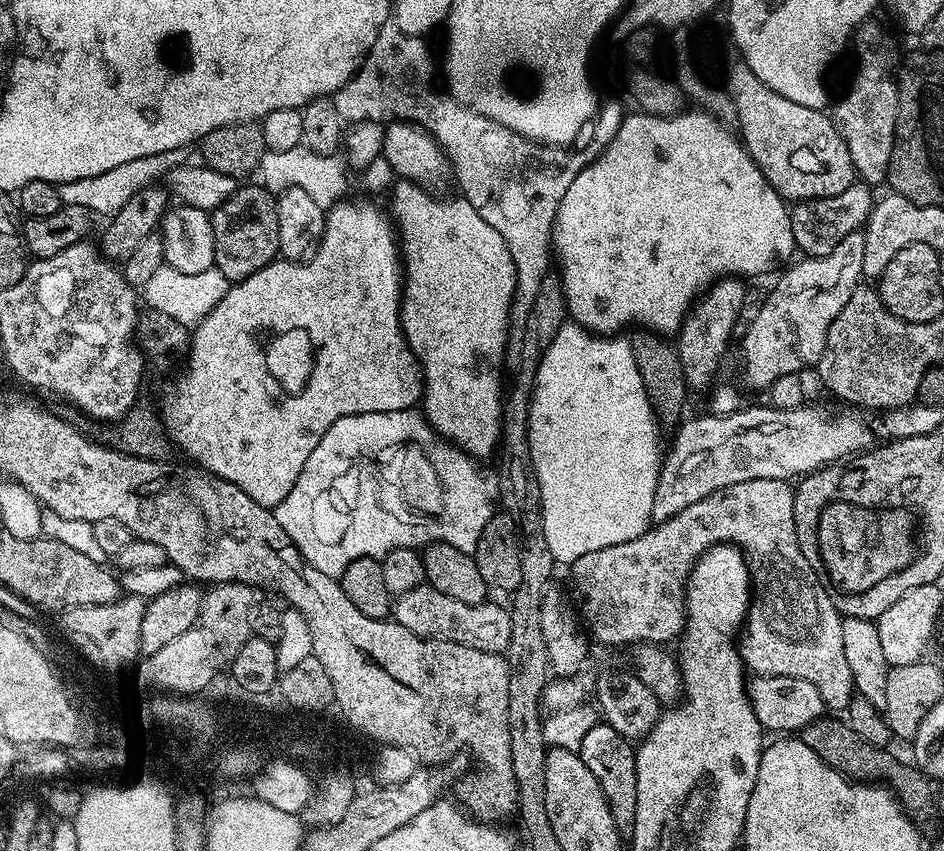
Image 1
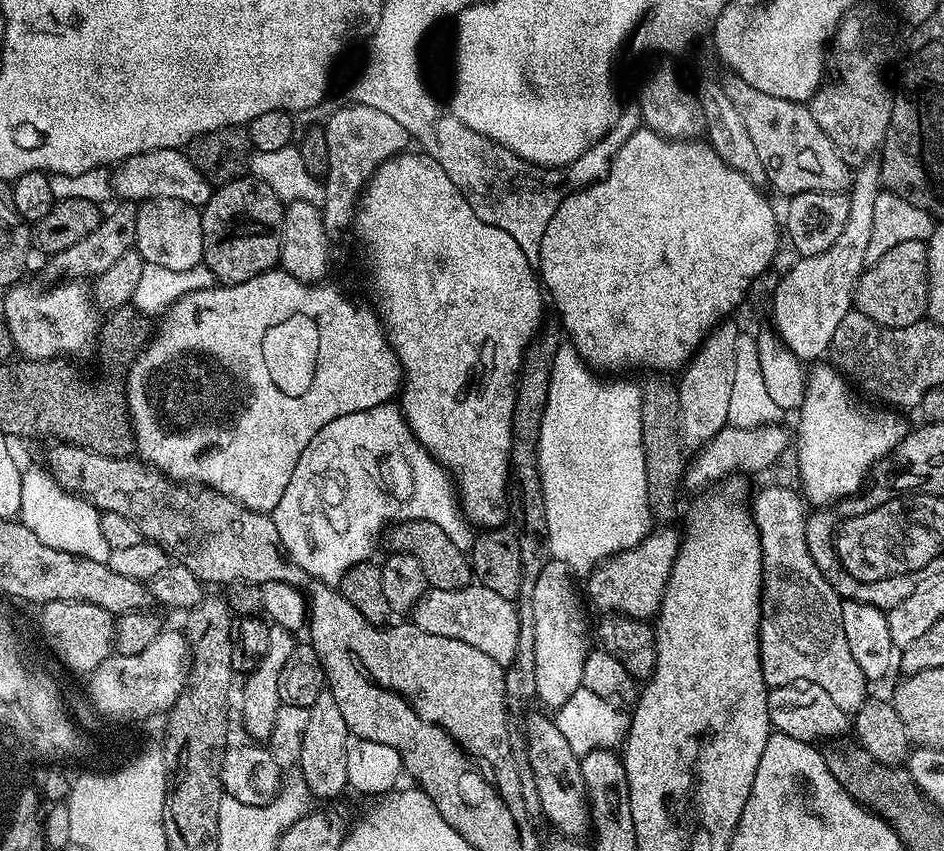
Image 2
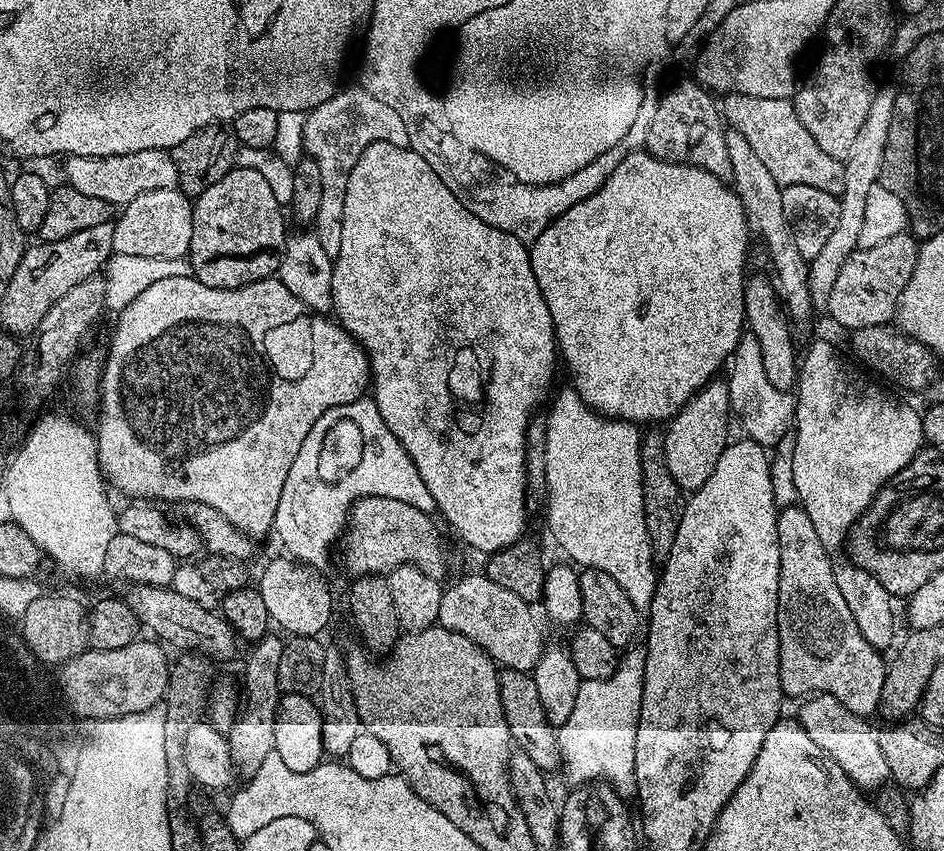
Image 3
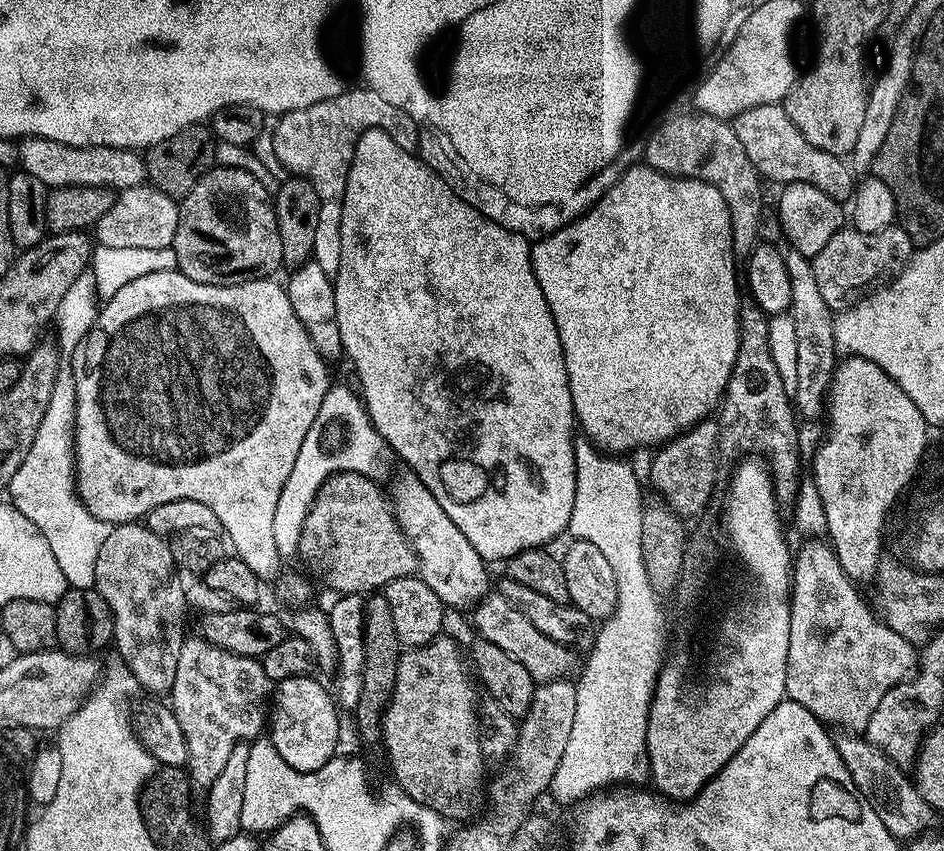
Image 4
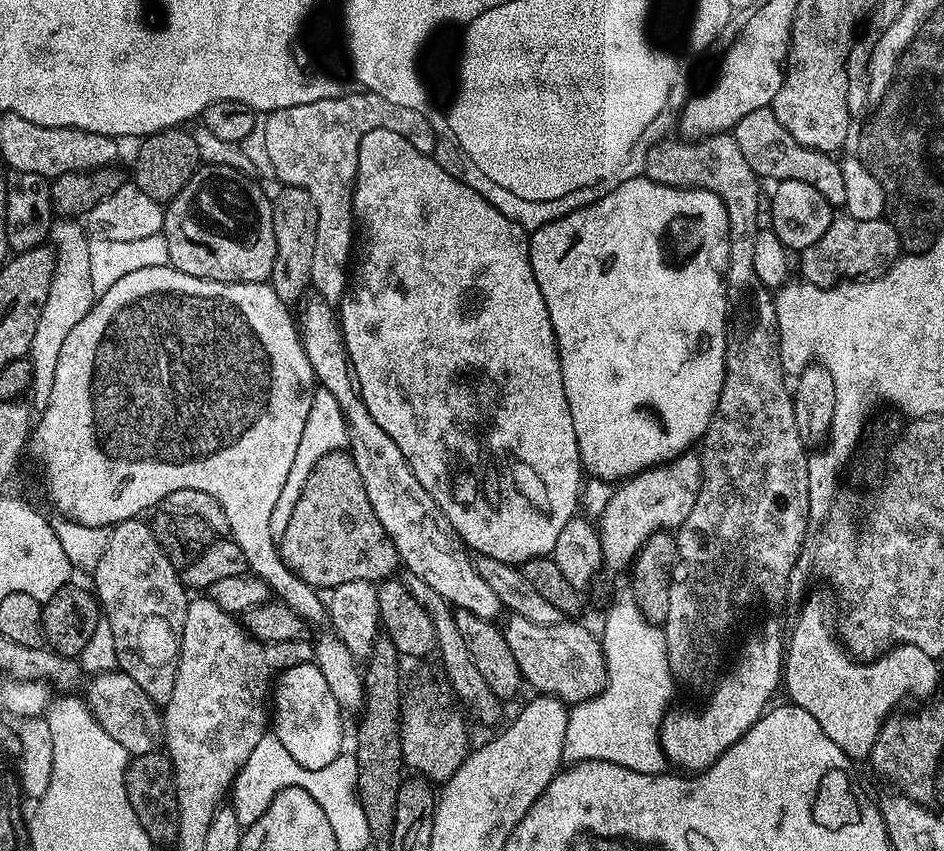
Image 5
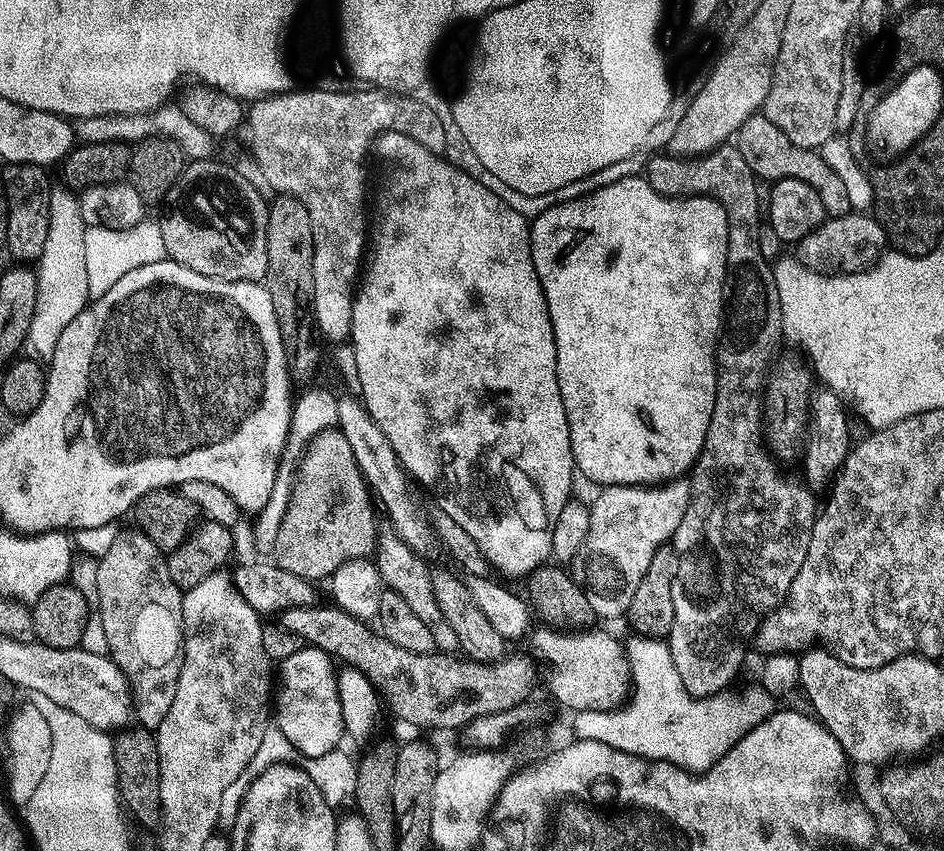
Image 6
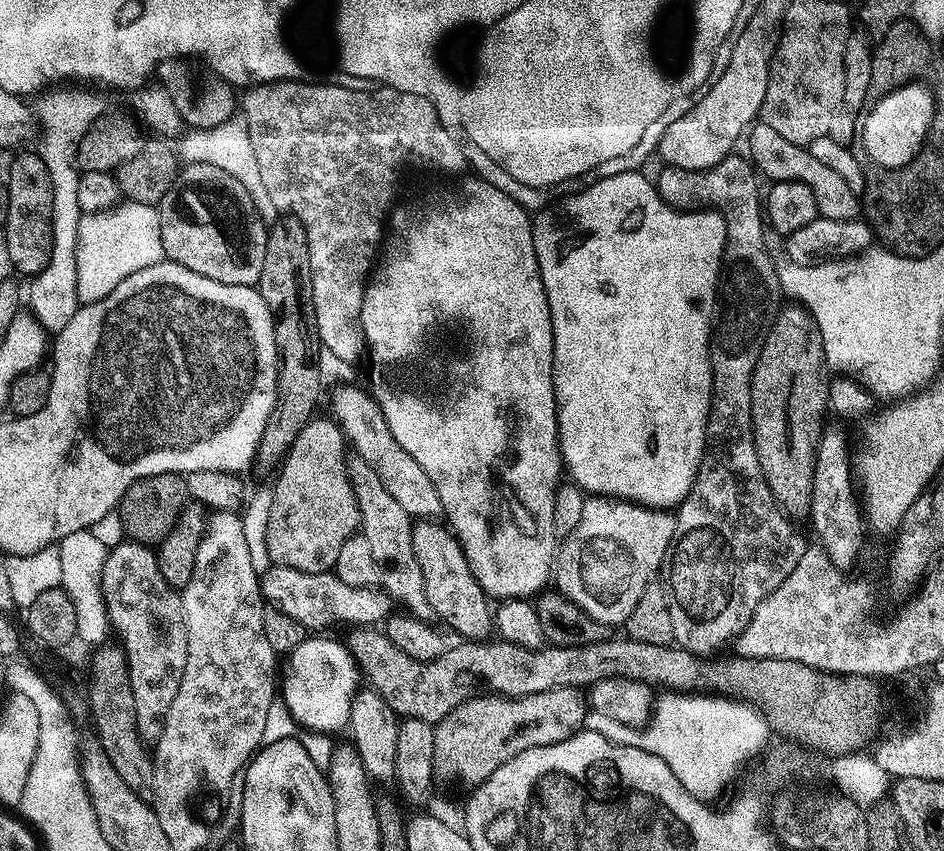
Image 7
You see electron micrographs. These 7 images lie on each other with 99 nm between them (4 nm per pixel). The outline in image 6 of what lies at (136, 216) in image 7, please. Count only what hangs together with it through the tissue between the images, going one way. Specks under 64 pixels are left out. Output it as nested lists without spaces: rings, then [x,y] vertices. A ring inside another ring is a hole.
[[[145,218],[129,228],[89,228],[86,230],[86,286],[89,297],[106,294],[122,274],[165,259],[162,230],[155,219]]]

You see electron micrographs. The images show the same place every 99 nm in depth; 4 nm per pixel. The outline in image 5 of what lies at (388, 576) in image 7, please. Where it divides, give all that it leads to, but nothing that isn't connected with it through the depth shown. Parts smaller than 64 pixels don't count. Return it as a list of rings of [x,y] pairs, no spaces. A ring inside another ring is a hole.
[[[409,575],[406,583],[410,594],[414,594],[414,598],[418,598],[418,602],[422,602],[422,610],[426,610],[426,614],[430,614],[430,622],[434,622],[436,652],[438,657],[440,656],[441,662],[444,663],[445,673],[443,672],[443,675],[446,677],[455,699],[463,705],[466,712],[466,707],[468,707],[467,715],[469,717],[472,715],[478,723],[485,724],[488,728],[494,727],[500,720],[502,702],[496,697],[494,690],[490,690],[490,686],[486,686],[482,674],[478,674],[478,666],[474,666],[474,662],[470,658],[470,650],[458,630],[458,622],[452,605],[446,598],[442,598],[442,594],[430,590],[430,586],[426,586],[426,582],[422,582],[422,578]]]

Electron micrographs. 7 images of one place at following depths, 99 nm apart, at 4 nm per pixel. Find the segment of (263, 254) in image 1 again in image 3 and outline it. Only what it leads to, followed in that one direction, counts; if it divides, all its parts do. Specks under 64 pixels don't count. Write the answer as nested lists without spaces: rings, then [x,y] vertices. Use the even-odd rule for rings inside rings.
[[[235,166],[229,167],[229,172],[223,176],[223,174],[217,175],[213,179],[212,183],[206,186],[206,190],[202,190],[202,194],[195,197],[192,205],[192,221],[194,222],[193,233],[190,234],[190,250],[186,257],[189,264],[192,265],[192,275],[200,280],[206,286],[211,288],[241,288],[247,284],[253,284],[259,280],[266,280],[275,277],[280,270],[280,263],[284,257],[284,247],[288,245],[288,238],[290,235],[289,229],[284,229],[284,216],[282,211],[282,205],[278,198],[275,197],[274,191],[271,189],[271,184],[258,173],[252,169],[242,169]]]

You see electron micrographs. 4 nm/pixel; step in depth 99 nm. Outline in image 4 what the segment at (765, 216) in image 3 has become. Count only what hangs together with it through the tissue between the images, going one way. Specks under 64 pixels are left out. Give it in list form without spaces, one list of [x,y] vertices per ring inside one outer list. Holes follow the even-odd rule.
[[[789,251],[784,261],[790,274],[790,290],[788,291],[790,315],[796,331],[794,408],[803,419],[804,416],[808,420],[816,420],[819,416],[821,419],[826,412],[828,390],[832,387],[832,375],[838,363],[838,349],[832,330],[834,312],[818,291],[818,282],[814,282],[814,272],[809,257],[800,252]]]

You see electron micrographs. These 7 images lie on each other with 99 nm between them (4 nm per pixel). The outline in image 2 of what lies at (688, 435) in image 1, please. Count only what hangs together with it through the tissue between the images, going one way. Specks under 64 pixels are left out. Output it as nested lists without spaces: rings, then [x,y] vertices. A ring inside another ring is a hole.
[[[779,423],[762,425],[760,428],[740,429],[731,426],[726,427],[715,436],[711,442],[705,444],[703,448],[691,457],[684,473],[685,485],[696,490],[704,490],[725,478],[744,472],[764,472],[771,464],[776,464],[780,460],[780,455],[790,448],[790,432],[780,428]]]

